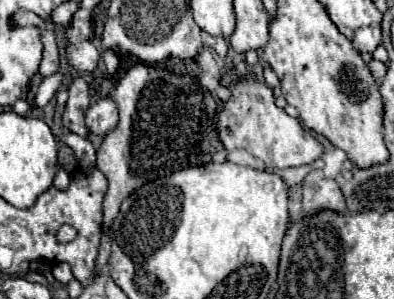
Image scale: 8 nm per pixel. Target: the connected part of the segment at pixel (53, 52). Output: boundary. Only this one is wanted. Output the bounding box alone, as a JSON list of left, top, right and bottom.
[40,19,60,77]

